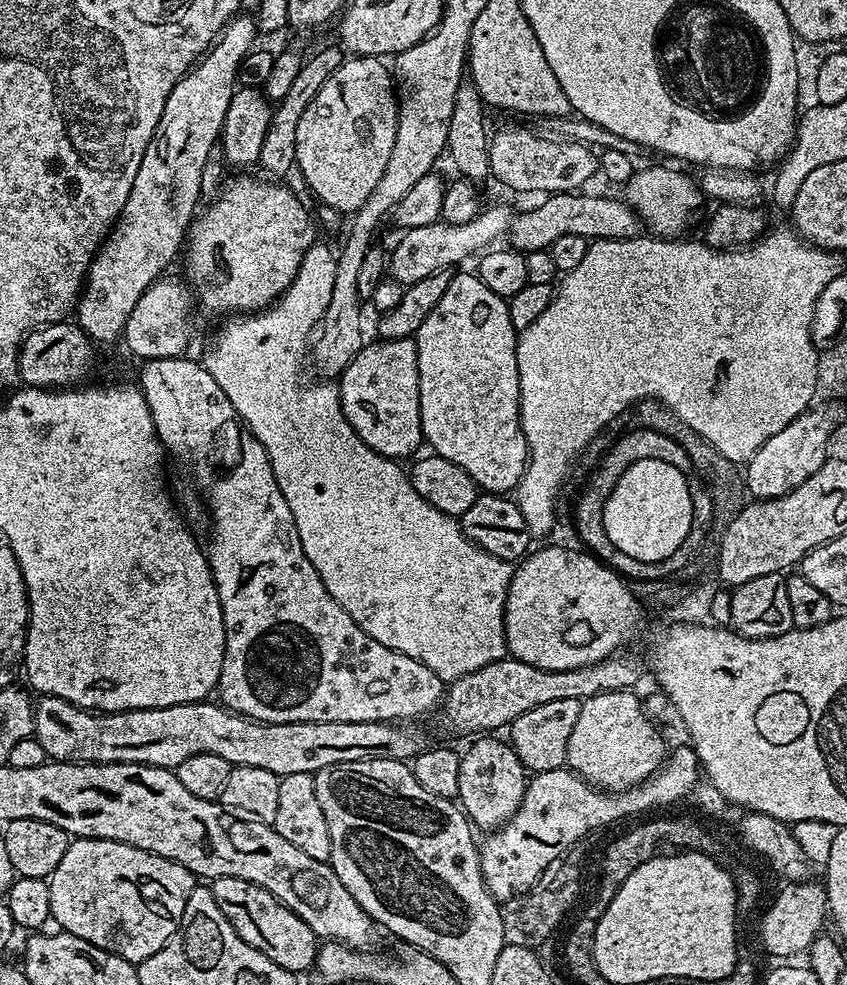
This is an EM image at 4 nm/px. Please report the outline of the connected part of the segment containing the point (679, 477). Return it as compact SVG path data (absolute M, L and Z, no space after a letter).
M642 458L634 462L618 478L614 490L610 490L610 498L604 500L602 522L606 530L606 538L622 550L622 554L630 554L630 558L638 558L638 562L662 562L674 554L674 550L686 542L692 525L692 485L689 477L678 466L670 462L658 462L658 458Z

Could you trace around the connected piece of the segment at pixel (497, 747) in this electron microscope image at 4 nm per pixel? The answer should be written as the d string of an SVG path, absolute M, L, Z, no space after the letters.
M484 734L468 749L463 749L458 770L458 803L465 816L477 829L501 828L518 810L524 797L526 770L513 750L511 743L495 740L492 734Z

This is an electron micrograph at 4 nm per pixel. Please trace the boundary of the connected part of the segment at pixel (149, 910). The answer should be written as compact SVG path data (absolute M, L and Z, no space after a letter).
M98 838L73 839L66 854L62 854L62 862L58 862L47 881L51 919L57 920L63 931L86 938L86 942L135 965L150 958L150 954L158 954L158 950L162 950L162 946L166 946L169 938L179 930L182 914L186 910L186 898L190 898L198 886L197 877L186 870L186 866L170 862L170 858L138 850L138 846Z

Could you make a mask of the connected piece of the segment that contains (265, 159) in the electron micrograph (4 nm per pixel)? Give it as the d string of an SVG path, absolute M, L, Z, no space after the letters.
M339 47L336 48L324 48L321 52L314 53L309 60L307 57L301 63L298 75L294 77L294 82L291 84L286 98L275 101L270 126L266 126L266 138L262 138L262 154L258 165L259 171L265 172L261 172L265 177L284 178L280 176L286 175L290 170L293 171L296 163L298 122L306 111L306 106L310 106L310 102L314 102L314 94L318 94L318 90L322 90L326 78L330 78L330 74L334 74L334 70L338 70L338 66L343 64L346 59L345 53Z

